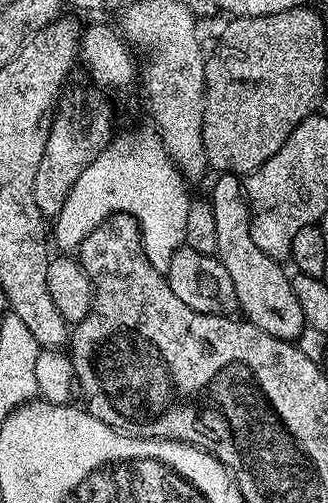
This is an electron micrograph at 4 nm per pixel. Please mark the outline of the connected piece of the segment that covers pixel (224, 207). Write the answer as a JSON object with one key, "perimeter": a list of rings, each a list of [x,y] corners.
{"perimeter":[[[221,174],[216,177],[213,189],[207,194],[207,201],[213,208],[215,216],[216,241],[218,243],[216,257],[223,266],[227,266],[227,274],[231,274],[231,286],[235,286],[235,298],[240,315],[255,325],[259,330],[271,334],[277,340],[296,341],[307,325],[303,318],[303,309],[299,306],[299,298],[295,298],[295,290],[290,273],[285,273],[280,263],[273,260],[251,239],[251,222],[249,221],[249,201],[245,199],[245,189],[240,176]]]}

